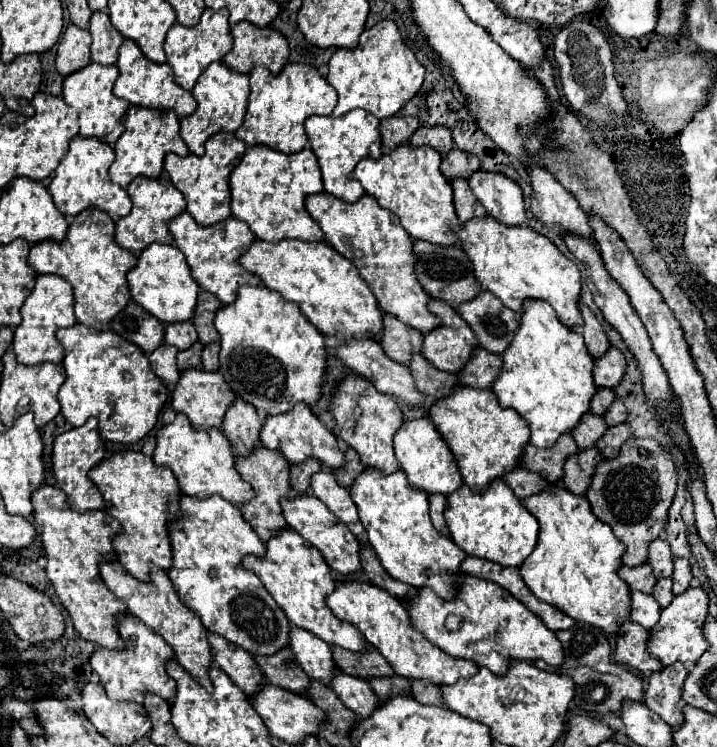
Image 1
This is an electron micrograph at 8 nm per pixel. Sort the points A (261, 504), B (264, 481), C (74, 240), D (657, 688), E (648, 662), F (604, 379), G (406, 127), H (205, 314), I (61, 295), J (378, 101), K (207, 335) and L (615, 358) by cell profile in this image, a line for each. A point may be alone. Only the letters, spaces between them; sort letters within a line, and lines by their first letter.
A B
C
D
E
F L
G
H K
I
J

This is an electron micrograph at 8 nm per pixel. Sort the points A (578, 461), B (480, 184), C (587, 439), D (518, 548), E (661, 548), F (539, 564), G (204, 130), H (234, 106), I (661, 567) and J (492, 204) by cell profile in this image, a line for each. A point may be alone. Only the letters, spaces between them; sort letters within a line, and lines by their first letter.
A
B J
C
D
E I
F
G H

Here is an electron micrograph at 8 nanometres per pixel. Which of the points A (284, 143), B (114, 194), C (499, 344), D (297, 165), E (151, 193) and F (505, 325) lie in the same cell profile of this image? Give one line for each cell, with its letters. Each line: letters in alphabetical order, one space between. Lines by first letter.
A
B
C F
D
E

